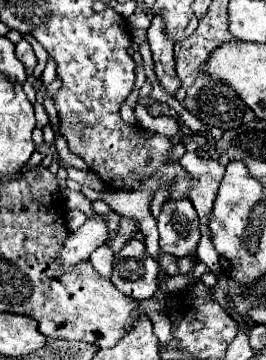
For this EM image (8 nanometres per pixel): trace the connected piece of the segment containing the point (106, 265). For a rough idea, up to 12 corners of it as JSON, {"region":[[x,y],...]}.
{"region":[[107,244],[97,248],[90,262],[110,280],[114,253]]}

